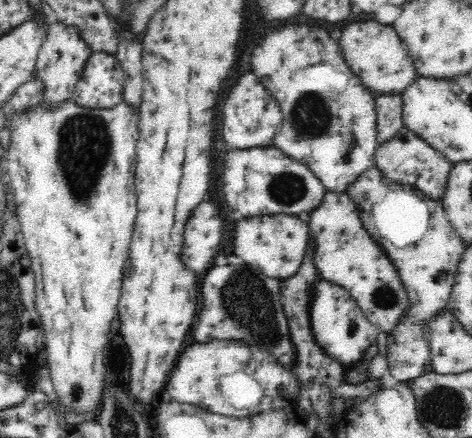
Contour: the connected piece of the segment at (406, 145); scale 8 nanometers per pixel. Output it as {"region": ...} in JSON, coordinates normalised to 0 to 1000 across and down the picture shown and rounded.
{"region":[[[854,283],[852,292],[841,297],[826,315],[803,326],[794,352],[794,379],[805,386],[807,397],[818,409],[858,425],[873,420],[883,436],[894,434],[898,443],[907,443],[915,452],[934,454],[945,438],[960,372]]]}

